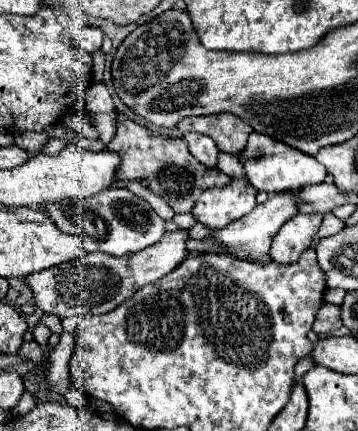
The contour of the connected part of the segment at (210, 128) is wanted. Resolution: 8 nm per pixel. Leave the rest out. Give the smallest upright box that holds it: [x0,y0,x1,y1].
[178,113,252,153]

